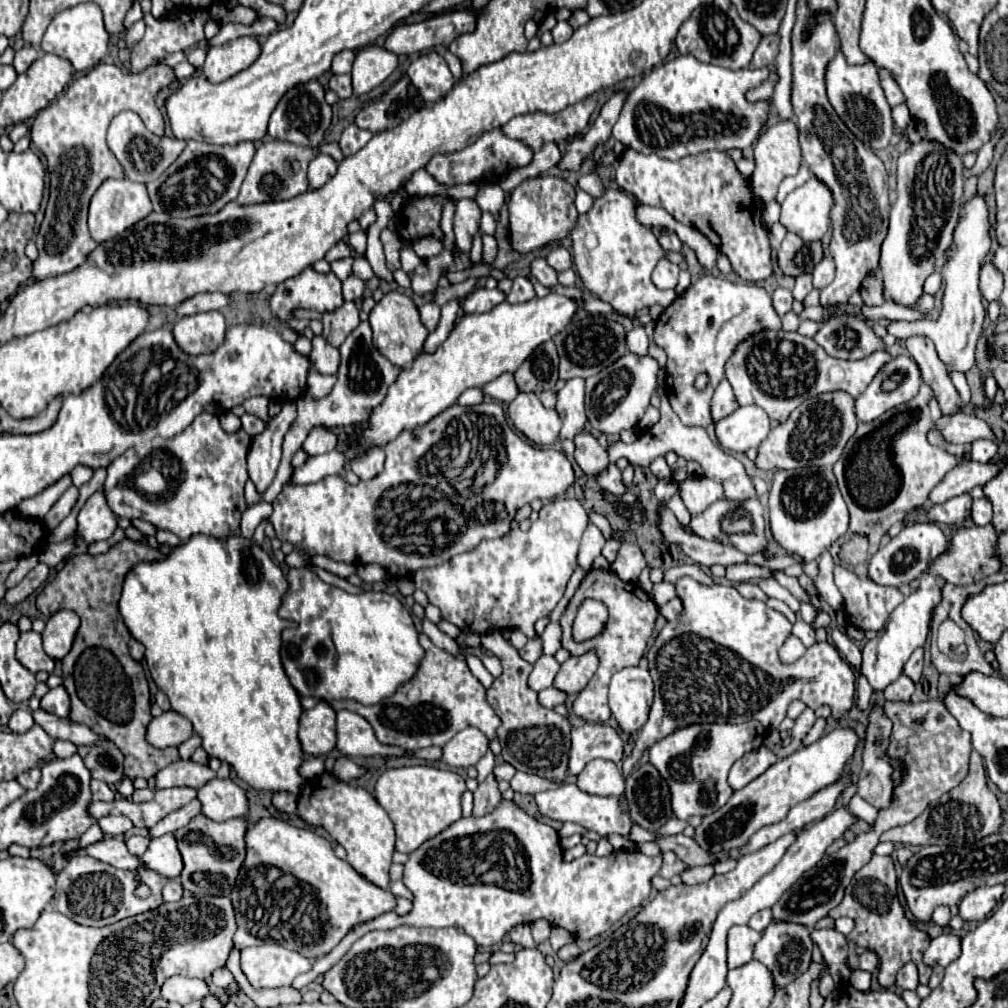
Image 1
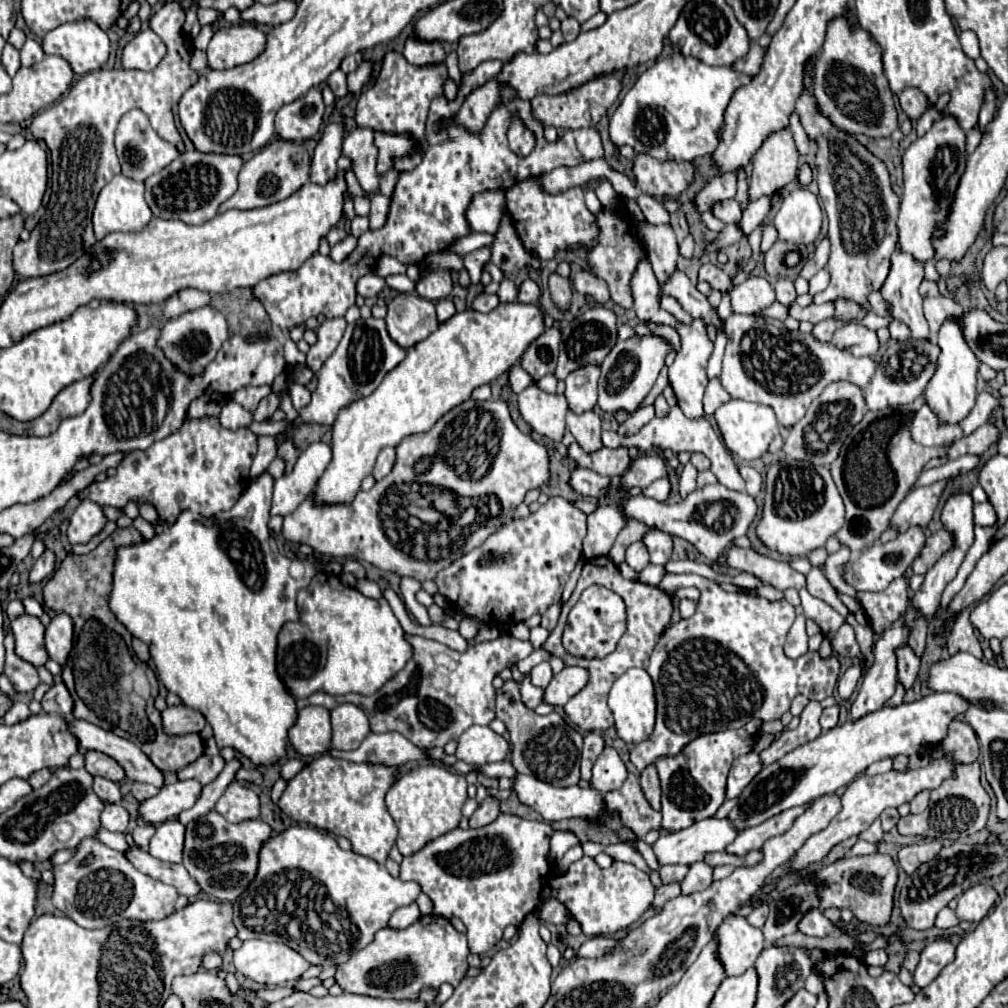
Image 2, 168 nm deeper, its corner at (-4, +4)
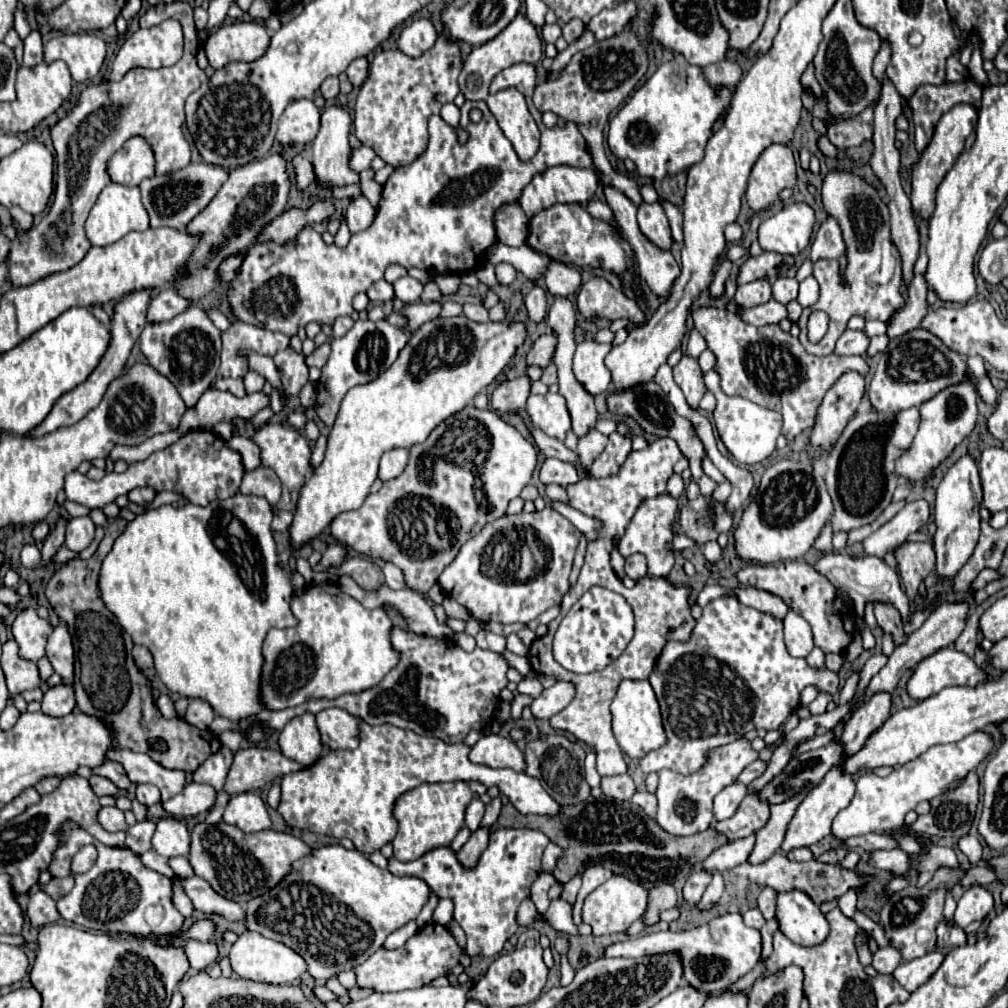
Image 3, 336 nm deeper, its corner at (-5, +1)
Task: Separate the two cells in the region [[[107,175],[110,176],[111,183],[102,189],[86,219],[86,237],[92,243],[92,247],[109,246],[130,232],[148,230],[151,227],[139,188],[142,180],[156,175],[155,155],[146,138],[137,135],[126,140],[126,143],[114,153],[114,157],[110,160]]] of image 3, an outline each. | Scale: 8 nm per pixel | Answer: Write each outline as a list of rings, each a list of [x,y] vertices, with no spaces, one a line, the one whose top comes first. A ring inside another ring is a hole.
[[[131,136],[110,160],[107,175],[111,182],[124,186],[139,186],[142,180],[153,178],[155,155],[144,136]]]
[[[111,182],[102,189],[90,210],[88,219],[86,219],[85,232],[92,247],[102,247],[118,242],[130,232],[148,230],[150,227],[148,212],[142,204],[139,186],[124,186]]]

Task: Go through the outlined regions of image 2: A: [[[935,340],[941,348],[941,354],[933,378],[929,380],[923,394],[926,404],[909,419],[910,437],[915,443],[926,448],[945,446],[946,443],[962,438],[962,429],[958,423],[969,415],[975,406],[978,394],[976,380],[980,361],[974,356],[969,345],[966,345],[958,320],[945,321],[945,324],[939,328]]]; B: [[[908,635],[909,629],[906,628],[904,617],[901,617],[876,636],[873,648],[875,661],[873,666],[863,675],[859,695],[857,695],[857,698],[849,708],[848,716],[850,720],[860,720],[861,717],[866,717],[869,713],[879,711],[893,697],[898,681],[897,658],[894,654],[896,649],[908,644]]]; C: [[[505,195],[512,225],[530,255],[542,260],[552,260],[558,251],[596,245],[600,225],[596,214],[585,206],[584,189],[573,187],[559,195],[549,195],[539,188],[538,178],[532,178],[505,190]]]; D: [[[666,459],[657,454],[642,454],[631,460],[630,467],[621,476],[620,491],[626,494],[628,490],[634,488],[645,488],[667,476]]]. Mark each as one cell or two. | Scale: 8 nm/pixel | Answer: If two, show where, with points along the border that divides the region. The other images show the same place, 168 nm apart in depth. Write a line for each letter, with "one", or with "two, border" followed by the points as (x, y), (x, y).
A: two, border (926, 404), (939, 423), (957, 424)
B: one
C: one
D: one

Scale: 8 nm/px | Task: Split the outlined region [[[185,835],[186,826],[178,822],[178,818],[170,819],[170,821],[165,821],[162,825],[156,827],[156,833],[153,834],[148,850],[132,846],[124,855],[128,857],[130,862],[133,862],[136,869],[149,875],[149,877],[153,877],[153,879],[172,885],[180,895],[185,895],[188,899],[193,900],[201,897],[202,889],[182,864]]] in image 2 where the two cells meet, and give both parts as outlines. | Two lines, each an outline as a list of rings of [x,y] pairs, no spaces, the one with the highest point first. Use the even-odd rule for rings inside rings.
[[[178,818],[165,821],[156,827],[148,853],[163,862],[182,864],[185,835],[186,826],[178,822]]]
[[[134,846],[124,853],[133,866],[143,873],[158,879],[158,881],[168,883],[177,889],[180,895],[185,895],[188,899],[197,899],[201,897],[202,889],[197,881],[193,879],[192,874],[188,873],[183,864],[167,863],[158,860],[148,853],[148,850],[136,848]]]

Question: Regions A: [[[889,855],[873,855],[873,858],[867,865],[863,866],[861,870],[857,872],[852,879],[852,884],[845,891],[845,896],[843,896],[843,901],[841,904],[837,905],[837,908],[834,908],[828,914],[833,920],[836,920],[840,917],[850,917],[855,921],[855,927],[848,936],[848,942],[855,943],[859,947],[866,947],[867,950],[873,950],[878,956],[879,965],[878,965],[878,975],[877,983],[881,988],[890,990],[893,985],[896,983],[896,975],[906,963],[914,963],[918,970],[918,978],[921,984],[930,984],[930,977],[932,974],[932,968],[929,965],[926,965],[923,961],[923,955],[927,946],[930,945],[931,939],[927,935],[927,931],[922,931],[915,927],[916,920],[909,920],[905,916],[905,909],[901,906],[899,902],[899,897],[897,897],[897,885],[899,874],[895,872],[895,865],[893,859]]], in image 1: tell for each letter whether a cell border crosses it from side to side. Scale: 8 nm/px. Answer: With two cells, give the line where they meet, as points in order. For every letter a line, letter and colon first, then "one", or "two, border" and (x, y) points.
A: one

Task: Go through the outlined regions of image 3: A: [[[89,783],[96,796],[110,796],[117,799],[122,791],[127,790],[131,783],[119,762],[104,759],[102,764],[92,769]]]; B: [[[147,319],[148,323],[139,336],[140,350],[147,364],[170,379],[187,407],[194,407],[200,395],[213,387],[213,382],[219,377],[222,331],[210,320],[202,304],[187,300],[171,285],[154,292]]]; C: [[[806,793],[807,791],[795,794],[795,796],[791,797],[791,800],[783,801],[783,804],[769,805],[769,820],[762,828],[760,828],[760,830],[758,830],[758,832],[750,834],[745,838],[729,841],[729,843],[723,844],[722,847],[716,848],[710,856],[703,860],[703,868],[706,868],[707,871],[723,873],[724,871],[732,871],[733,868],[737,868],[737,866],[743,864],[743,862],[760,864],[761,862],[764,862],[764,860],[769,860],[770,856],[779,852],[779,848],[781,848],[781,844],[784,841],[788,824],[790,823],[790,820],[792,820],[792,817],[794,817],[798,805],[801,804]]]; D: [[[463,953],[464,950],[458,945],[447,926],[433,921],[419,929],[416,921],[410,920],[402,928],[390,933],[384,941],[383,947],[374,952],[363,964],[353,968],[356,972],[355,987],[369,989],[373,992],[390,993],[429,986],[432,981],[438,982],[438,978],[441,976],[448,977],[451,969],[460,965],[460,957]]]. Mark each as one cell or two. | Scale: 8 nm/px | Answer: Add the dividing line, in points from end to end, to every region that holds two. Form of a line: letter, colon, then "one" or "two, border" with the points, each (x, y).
A: two, border (93, 775), (107, 777), (120, 792)
B: two, border (194, 303), (169, 320), (150, 321), (148, 323)
C: two, border (755, 833), (754, 845), (747, 861)
D: two, border (418, 928), (399, 947), (382, 947)

